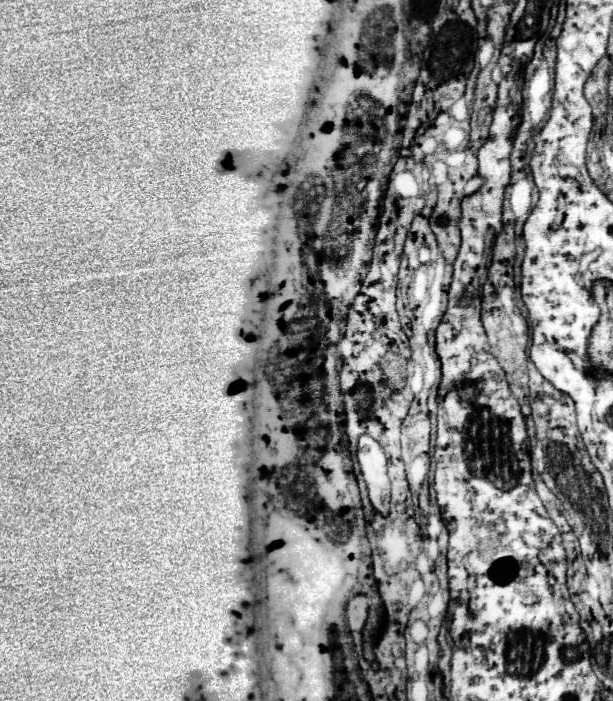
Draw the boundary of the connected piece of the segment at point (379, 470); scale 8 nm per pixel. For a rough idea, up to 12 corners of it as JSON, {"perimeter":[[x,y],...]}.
{"perimeter":[[360,436],[358,462],[372,506],[388,516],[390,480],[384,450]]}

